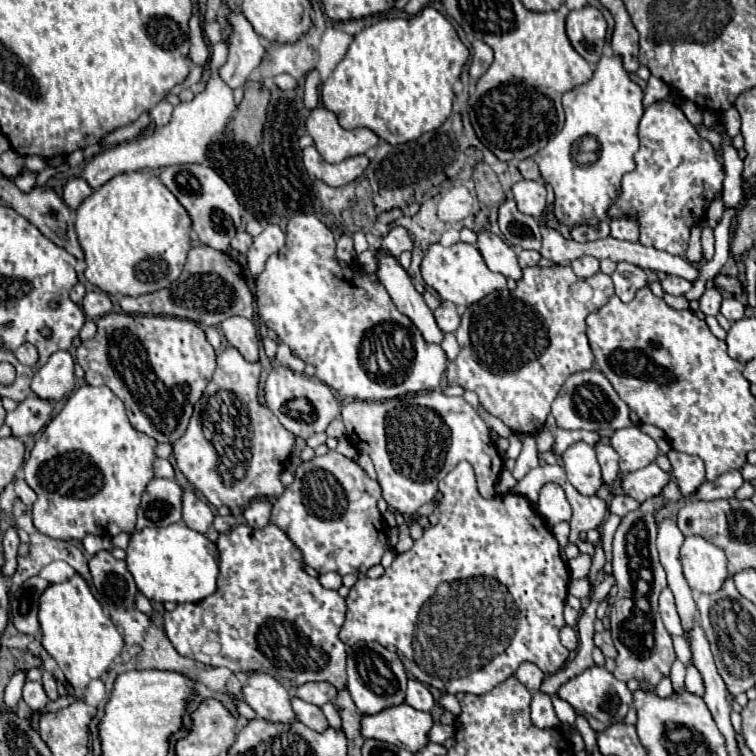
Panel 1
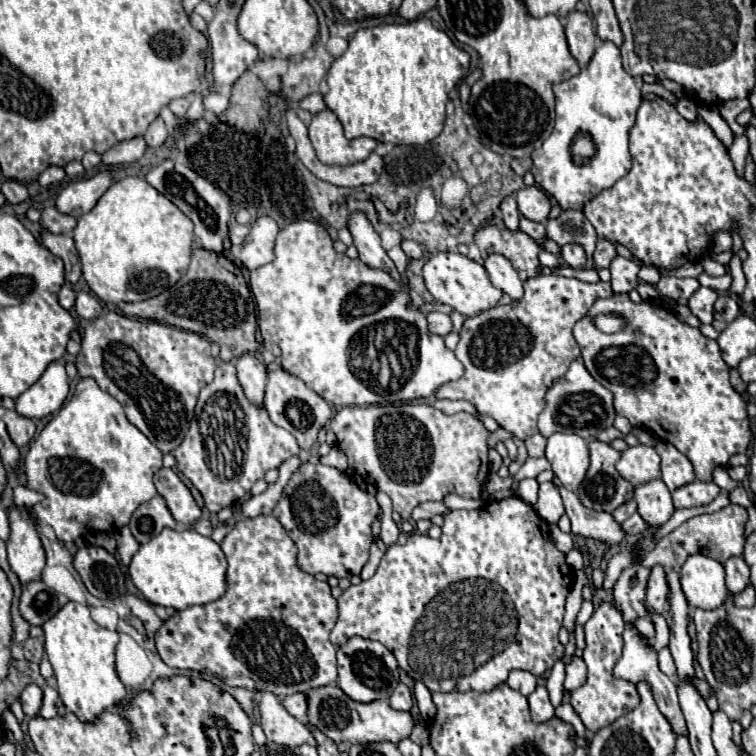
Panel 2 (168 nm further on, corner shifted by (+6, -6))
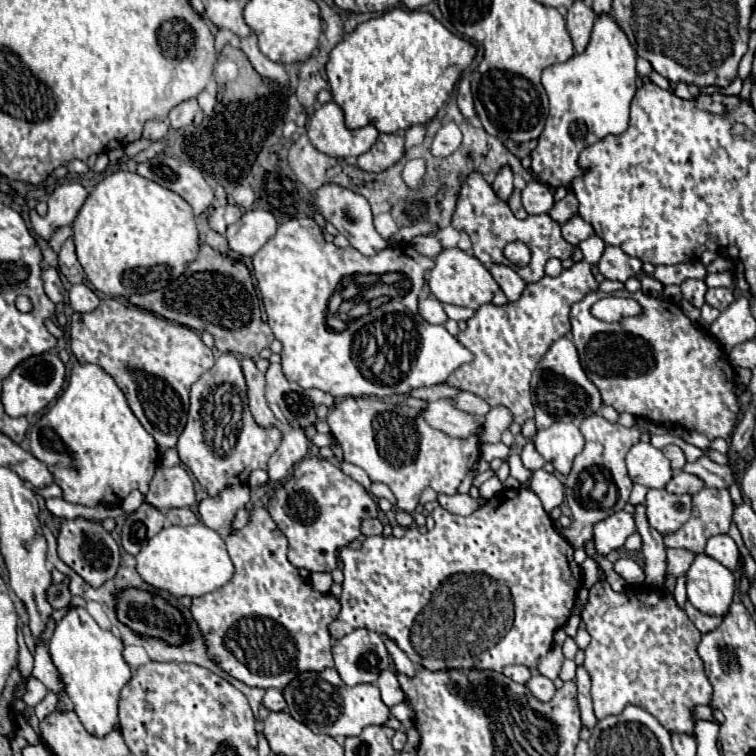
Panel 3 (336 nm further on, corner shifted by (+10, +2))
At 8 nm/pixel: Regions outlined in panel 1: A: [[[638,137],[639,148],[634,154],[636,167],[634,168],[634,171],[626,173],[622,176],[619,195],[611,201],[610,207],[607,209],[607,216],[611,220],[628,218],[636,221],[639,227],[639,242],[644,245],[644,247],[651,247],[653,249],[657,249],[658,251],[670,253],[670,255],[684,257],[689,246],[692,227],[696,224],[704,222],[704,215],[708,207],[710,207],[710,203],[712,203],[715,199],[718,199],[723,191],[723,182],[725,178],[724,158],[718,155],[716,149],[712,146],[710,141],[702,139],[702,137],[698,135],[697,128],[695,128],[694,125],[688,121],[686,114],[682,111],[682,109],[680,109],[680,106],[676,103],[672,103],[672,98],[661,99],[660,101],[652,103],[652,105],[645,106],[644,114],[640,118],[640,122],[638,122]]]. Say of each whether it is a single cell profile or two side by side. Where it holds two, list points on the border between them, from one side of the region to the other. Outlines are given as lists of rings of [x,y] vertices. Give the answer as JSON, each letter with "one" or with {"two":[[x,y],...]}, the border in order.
{"A":"one"}

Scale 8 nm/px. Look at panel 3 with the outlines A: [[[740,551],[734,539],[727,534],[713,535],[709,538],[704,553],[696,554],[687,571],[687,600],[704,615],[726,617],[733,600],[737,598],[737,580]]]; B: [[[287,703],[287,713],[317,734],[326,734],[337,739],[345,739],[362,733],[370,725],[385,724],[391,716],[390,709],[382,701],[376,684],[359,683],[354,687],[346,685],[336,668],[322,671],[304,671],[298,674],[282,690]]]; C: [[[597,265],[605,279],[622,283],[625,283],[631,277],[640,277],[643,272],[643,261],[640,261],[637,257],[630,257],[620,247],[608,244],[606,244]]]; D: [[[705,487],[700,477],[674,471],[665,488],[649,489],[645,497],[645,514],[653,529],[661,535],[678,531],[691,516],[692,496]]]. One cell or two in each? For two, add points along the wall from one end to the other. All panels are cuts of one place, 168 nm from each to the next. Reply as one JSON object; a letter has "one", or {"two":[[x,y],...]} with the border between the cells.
{"A":{"two":[[704,553],[720,562],[735,572]]},"B":"one","C":"one","D":{"two":[[665,487],[669,492],[692,495]]}}

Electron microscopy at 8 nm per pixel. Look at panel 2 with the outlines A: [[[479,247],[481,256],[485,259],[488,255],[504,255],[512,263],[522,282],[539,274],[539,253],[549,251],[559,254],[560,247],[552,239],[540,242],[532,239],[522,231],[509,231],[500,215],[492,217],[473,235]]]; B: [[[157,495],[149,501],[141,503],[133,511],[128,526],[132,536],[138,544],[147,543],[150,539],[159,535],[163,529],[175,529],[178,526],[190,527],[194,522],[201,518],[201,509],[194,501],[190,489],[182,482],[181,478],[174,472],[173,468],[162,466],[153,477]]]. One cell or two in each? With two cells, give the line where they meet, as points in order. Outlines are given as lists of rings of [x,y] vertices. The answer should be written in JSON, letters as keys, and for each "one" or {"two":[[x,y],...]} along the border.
{"A":"one","B":{"two":[[157,494],[164,499],[171,516],[178,525]]}}

